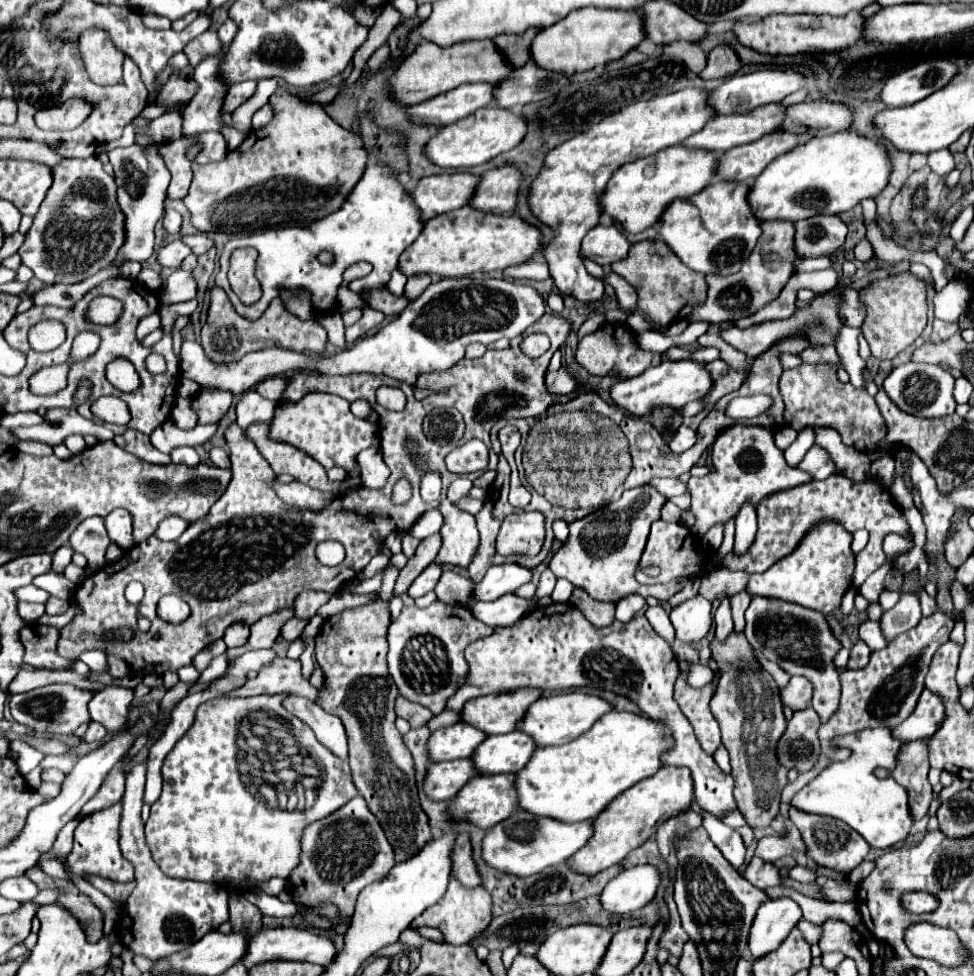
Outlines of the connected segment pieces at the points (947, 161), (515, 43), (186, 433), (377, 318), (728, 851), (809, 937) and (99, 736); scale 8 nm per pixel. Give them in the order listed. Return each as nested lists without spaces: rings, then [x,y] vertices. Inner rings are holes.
[[[949,150],[927,154],[927,162],[929,162],[931,170],[941,178],[945,178],[955,168],[955,160],[953,160],[953,154]]]
[[[529,28],[523,34],[499,34],[495,38],[495,44],[499,50],[503,50],[503,54],[507,56],[513,68],[521,68],[531,56],[529,48],[539,30],[541,28]]]
[[[167,420],[159,428],[155,428],[155,432],[151,434],[151,444],[161,452],[171,452],[177,446],[197,446],[205,444],[217,432],[217,428],[217,424],[211,424],[195,426],[193,430],[181,430]]]
[[[363,308],[363,316],[359,322],[355,322],[353,326],[349,326],[345,330],[345,338],[347,338],[347,346],[351,346],[355,340],[359,340],[361,336],[371,334],[373,330],[377,330],[377,326],[383,322],[383,312],[373,310],[373,308]]]
[[[695,800],[691,804],[691,810],[703,814],[703,828],[707,830],[709,838],[715,842],[715,846],[721,850],[721,854],[731,862],[731,866],[739,870],[745,862],[745,844],[743,844],[739,832],[725,826],[719,820],[715,820],[715,816],[711,816],[709,812],[703,812],[699,808],[699,804],[695,804]]]
[[[801,920],[799,922],[799,930],[803,932],[803,936],[805,936],[805,940],[809,944],[819,944],[821,934],[823,934],[823,926],[817,926],[817,924],[811,924],[807,920]]]
[[[91,722],[89,728],[87,728],[87,734],[85,734],[85,742],[103,744],[105,738],[107,738],[107,730],[99,722]]]

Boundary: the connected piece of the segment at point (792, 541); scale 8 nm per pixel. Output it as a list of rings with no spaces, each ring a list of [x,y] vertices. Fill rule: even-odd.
[[[833,474],[827,480],[821,482],[815,480],[811,484],[803,484],[803,488],[793,488],[791,492],[779,492],[779,496],[763,500],[763,504],[759,504],[757,508],[757,516],[759,516],[759,530],[755,544],[751,546],[751,552],[747,552],[747,556],[729,554],[721,562],[721,566],[729,570],[745,570],[749,574],[765,572],[777,560],[789,556],[805,538],[805,534],[811,532],[811,528],[815,528],[821,522],[837,522],[847,532],[855,532],[859,528],[865,528],[869,532],[869,541],[859,553],[859,562],[855,564],[855,588],[859,588],[869,574],[873,574],[879,566],[887,562],[887,556],[883,552],[883,538],[887,534],[899,534],[909,542],[913,540],[905,514],[891,496],[889,488],[871,478],[857,484],[843,474]]]

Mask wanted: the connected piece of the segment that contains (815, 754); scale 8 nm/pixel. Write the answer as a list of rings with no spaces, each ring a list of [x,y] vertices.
[[[807,708],[789,718],[787,730],[779,738],[777,746],[779,762],[787,770],[795,768],[799,774],[803,774],[815,766],[821,754],[821,744],[817,738],[819,724],[819,716],[813,708]]]

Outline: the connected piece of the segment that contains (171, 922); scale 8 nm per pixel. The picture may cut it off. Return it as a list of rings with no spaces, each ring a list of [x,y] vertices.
[[[145,764],[135,766],[127,774],[123,802],[123,822],[121,822],[121,852],[135,866],[135,890],[125,902],[120,919],[119,934],[123,944],[129,946],[135,954],[147,956],[151,960],[159,960],[161,956],[175,954],[189,944],[201,940],[207,932],[217,930],[223,922],[229,920],[227,892],[213,882],[191,882],[169,878],[161,872],[161,868],[153,862],[151,850],[145,842],[141,806],[143,806],[143,788],[145,788]]]

